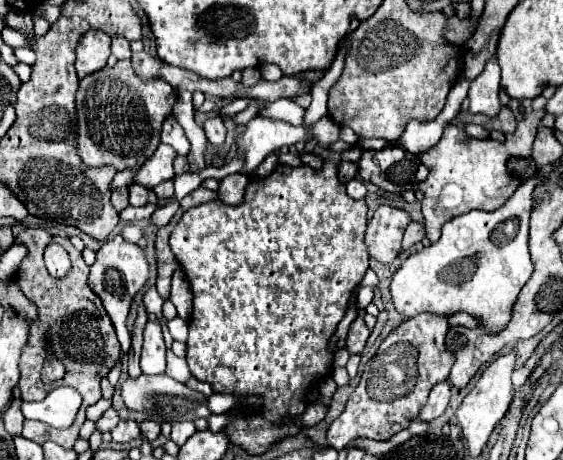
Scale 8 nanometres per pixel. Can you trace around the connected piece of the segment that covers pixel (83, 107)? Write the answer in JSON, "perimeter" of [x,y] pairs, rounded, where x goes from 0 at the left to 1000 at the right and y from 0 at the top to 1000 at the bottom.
{"perimeter":[[[233,133],[162,159],[137,193],[137,333],[155,363],[197,359],[204,372],[240,367],[268,346],[286,311],[286,272],[304,250],[314,198],[293,176],[250,176]]]}

